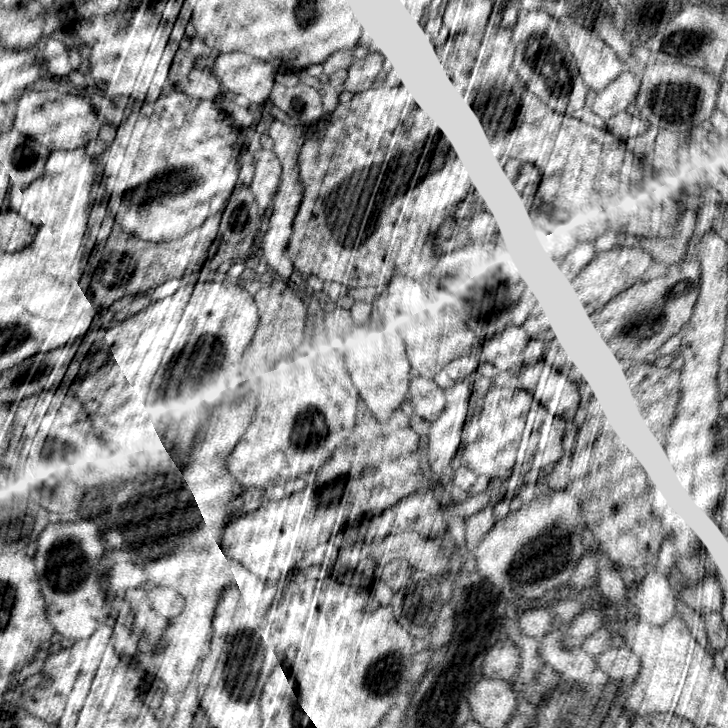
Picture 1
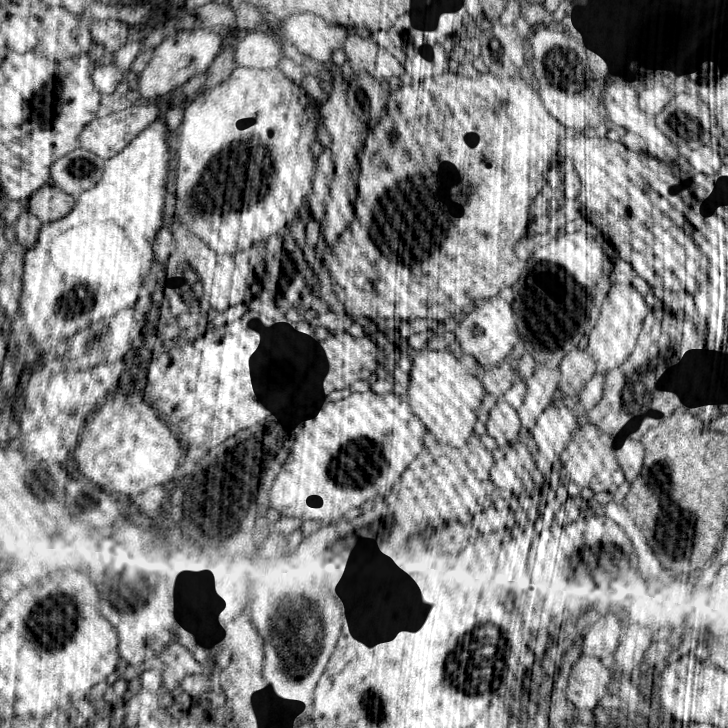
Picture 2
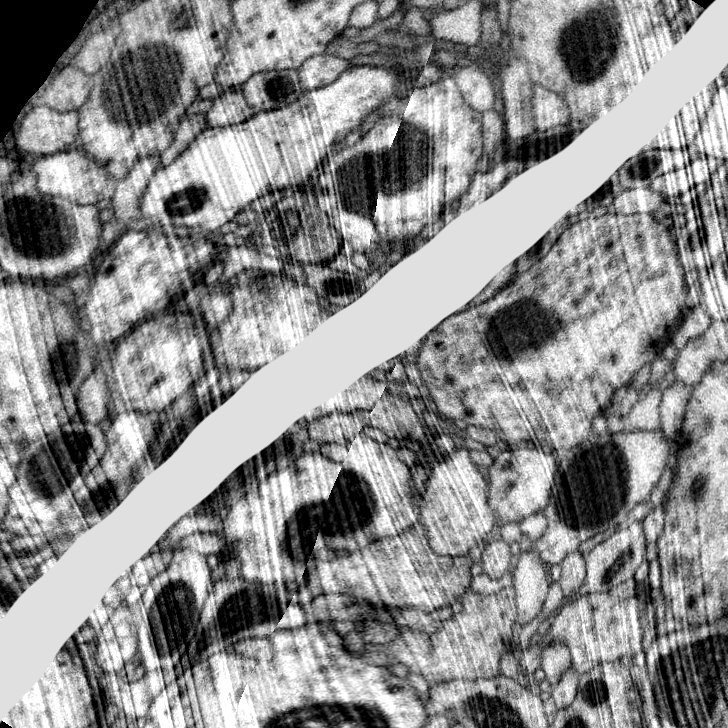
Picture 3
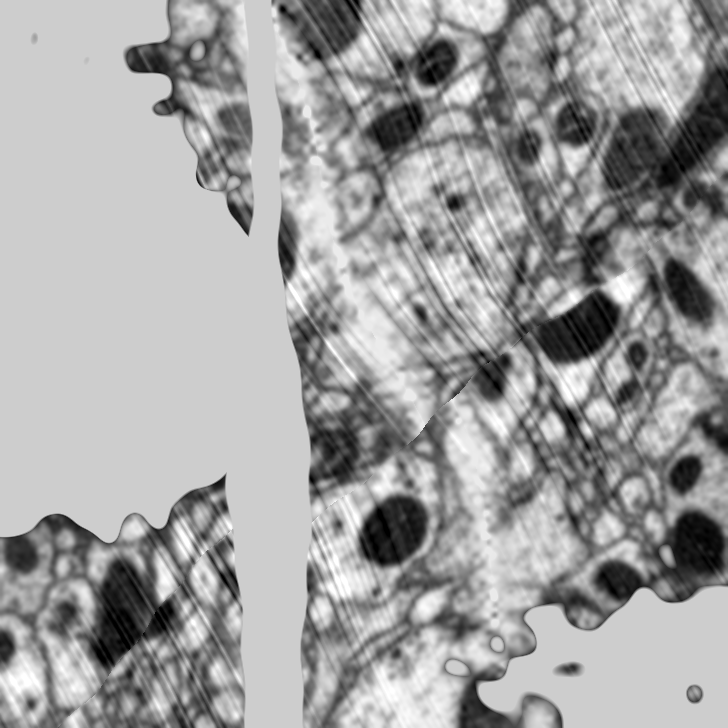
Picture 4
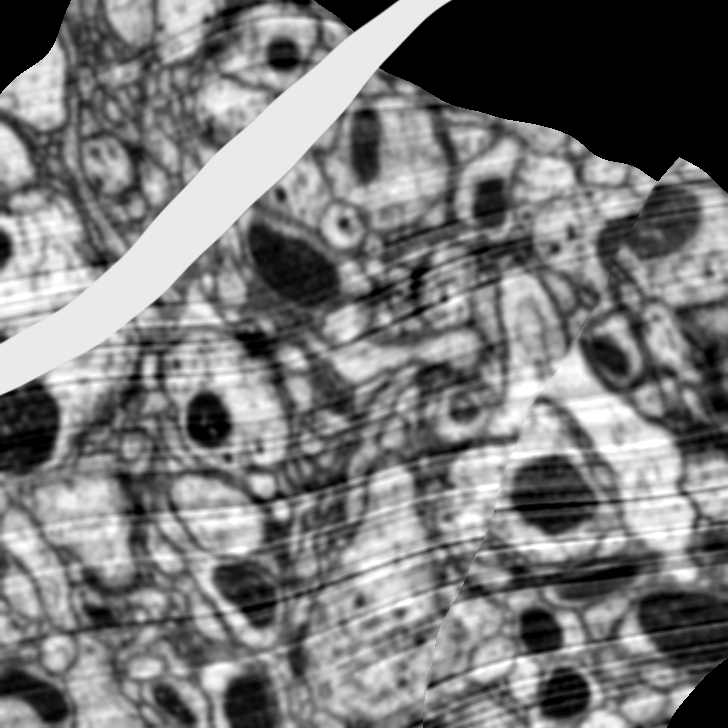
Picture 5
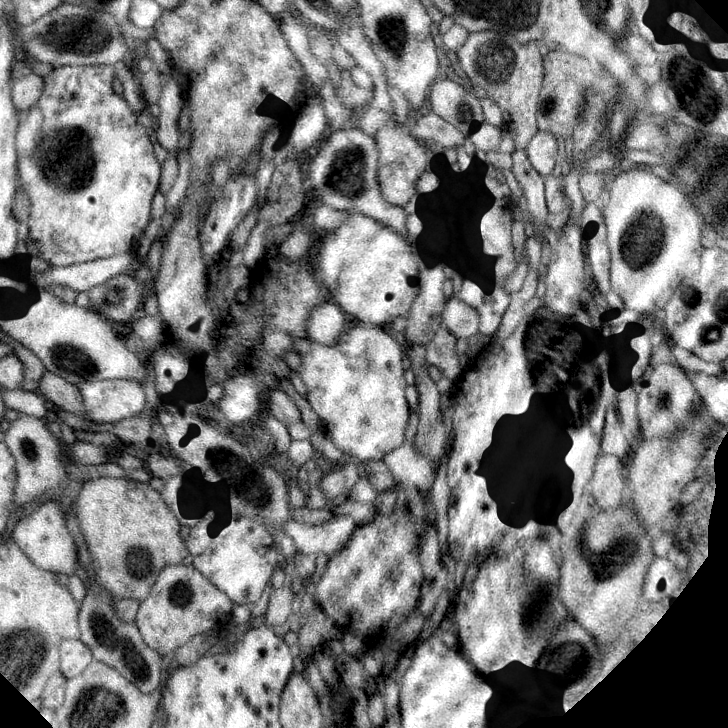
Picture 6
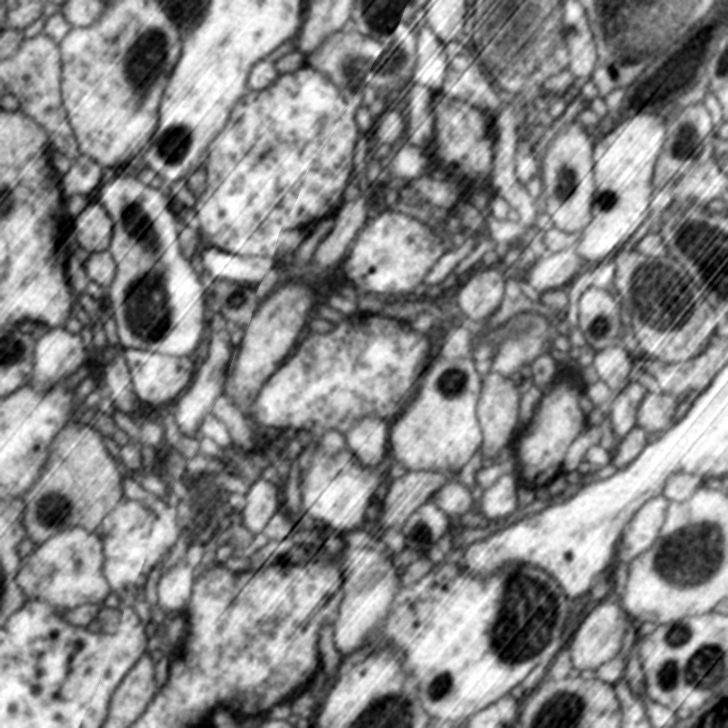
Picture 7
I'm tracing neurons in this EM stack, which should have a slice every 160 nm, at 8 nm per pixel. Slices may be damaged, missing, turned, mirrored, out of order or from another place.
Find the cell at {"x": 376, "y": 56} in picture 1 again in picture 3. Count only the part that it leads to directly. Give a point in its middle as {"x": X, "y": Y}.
{"x": 629, "y": 201}

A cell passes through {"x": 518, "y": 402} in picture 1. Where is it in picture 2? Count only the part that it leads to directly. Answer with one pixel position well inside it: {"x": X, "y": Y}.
{"x": 592, "y": 461}

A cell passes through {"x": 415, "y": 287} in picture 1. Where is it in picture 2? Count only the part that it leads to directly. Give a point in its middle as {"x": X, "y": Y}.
{"x": 486, "y": 334}

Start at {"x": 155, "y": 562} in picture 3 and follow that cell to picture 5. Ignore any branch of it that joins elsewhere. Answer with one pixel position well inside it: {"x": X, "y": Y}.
{"x": 229, "y": 287}

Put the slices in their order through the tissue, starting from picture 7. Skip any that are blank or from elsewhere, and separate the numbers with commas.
7, 6, 5, 4, 3, 2, 1

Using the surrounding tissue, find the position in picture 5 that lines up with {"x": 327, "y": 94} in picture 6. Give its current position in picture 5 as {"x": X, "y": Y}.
{"x": 292, "y": 674}

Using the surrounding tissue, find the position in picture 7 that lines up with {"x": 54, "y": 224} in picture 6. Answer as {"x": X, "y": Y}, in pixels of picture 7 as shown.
{"x": 207, "y": 203}

